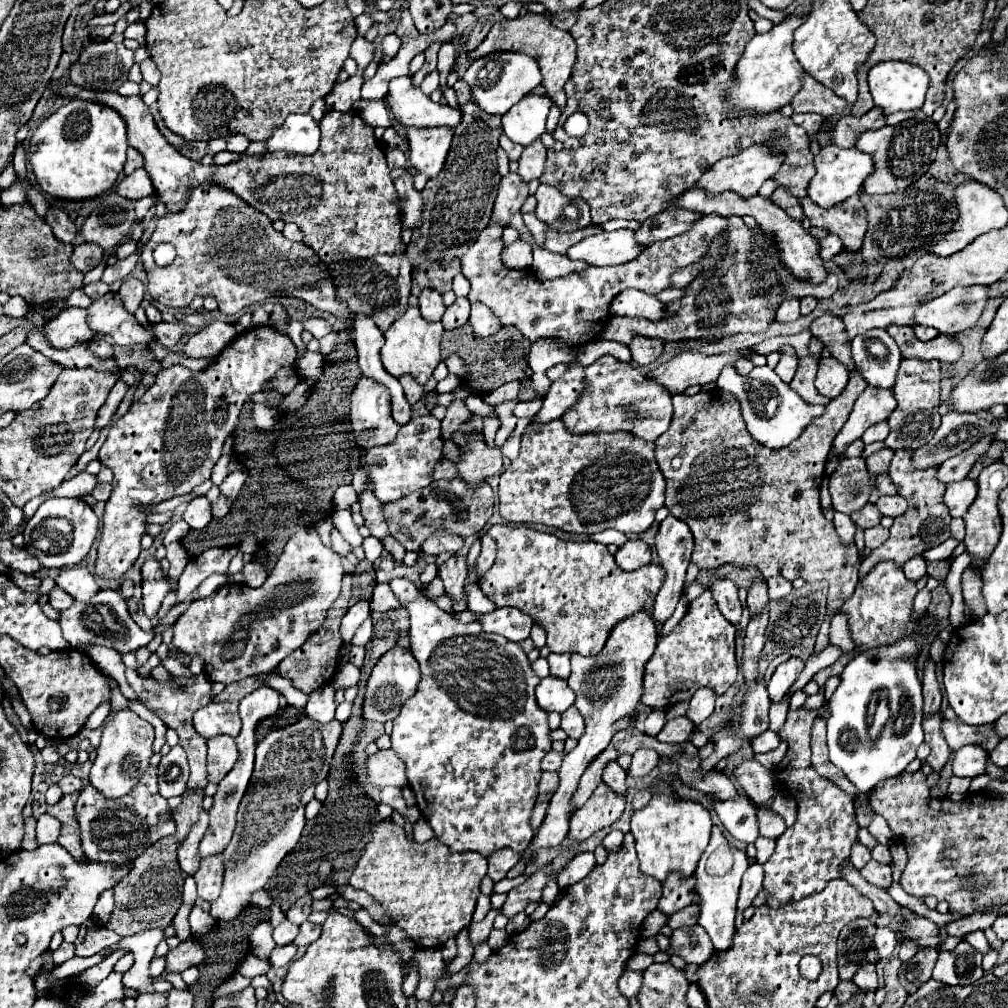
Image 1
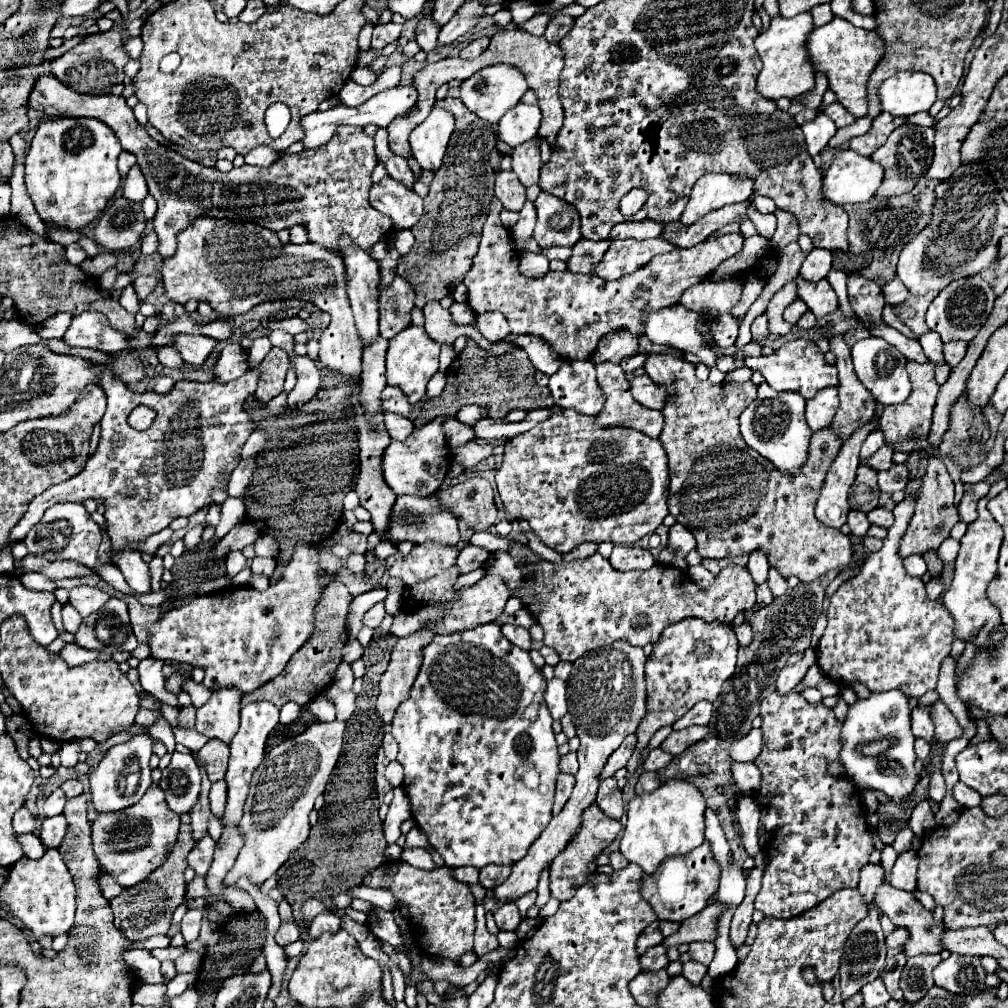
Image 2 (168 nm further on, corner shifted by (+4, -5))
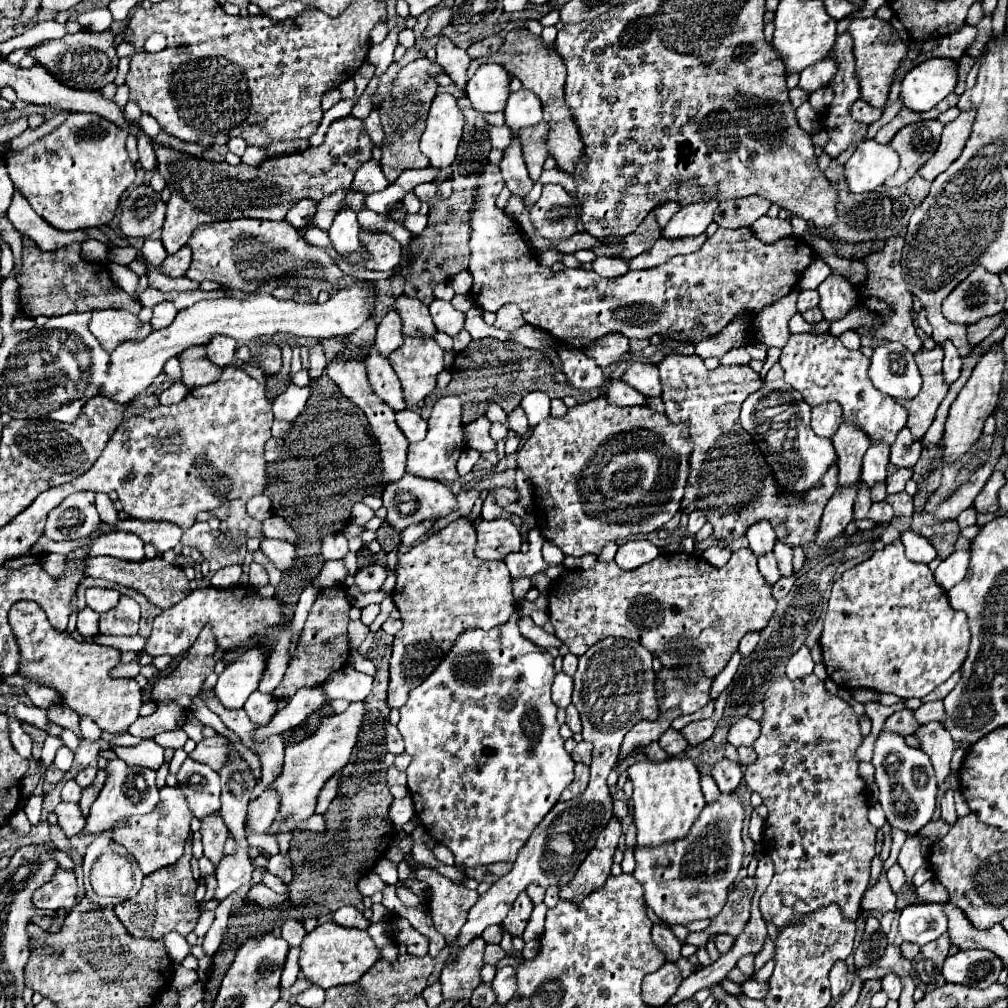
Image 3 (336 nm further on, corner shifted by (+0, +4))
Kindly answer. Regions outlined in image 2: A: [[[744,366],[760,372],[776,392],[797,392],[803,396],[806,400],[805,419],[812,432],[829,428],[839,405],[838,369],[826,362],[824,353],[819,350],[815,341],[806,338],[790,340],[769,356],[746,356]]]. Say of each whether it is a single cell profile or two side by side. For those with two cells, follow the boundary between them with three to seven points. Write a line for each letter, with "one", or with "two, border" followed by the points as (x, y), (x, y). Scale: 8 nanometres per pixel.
A: two, border (836, 387), (825, 387), (813, 398), (806, 401)

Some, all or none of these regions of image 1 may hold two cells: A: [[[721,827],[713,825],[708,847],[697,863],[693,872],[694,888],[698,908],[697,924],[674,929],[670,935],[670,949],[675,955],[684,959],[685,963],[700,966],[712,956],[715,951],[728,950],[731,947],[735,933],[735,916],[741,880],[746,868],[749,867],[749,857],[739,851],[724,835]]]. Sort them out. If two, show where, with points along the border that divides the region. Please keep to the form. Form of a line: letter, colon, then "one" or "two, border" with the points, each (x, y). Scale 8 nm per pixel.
A: two, border (696, 924), (699, 924), (707, 933), (716, 950)

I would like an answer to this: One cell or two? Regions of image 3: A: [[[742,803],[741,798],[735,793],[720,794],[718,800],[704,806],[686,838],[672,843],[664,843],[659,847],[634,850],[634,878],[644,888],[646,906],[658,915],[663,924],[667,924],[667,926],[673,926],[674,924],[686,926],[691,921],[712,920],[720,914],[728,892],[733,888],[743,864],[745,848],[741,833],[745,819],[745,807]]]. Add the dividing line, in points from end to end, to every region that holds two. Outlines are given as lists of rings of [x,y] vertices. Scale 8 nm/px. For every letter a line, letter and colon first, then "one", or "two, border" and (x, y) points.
A: one

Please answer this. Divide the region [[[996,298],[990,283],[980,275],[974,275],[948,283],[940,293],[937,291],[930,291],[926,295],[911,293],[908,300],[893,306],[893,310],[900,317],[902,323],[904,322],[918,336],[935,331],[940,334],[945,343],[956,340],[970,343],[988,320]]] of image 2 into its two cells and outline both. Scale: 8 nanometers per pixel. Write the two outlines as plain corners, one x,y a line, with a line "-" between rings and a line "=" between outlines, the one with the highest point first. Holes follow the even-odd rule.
980,275
956,280
948,283
940,293
937,293
936,298
931,302
927,310
925,316
926,324
930,327
930,331
938,332
945,343
956,340
970,343
976,337
985,321
988,320
996,298
990,283
=
930,291
926,295
914,295
911,293
908,300
893,306
893,310
900,317
902,323
904,322
914,334
922,336
930,331
930,327
926,324
925,316
936,296
937,291

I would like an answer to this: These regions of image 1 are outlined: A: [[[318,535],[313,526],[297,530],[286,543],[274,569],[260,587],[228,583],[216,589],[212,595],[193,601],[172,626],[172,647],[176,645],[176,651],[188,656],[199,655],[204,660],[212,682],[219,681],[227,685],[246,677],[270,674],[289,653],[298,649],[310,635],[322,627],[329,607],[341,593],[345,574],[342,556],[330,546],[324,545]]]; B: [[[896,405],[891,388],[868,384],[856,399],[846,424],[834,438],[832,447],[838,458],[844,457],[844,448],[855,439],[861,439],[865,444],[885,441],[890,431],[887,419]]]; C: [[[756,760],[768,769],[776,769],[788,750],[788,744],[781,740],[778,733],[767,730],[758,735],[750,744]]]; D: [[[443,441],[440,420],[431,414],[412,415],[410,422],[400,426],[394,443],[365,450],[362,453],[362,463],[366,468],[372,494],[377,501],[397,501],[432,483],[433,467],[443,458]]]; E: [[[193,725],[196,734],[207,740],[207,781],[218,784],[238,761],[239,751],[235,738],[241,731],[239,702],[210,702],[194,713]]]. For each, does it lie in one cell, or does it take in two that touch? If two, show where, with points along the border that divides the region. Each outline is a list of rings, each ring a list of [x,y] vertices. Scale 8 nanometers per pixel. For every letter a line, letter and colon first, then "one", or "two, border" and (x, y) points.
A: one
B: two, border (886, 420), (874, 422), (860, 436), (861, 438)
C: two, border (781, 740), (771, 750), (762, 753), (757, 752), (754, 755)
D: one
E: two, border (234, 738), (229, 734), (217, 734), (207, 740)

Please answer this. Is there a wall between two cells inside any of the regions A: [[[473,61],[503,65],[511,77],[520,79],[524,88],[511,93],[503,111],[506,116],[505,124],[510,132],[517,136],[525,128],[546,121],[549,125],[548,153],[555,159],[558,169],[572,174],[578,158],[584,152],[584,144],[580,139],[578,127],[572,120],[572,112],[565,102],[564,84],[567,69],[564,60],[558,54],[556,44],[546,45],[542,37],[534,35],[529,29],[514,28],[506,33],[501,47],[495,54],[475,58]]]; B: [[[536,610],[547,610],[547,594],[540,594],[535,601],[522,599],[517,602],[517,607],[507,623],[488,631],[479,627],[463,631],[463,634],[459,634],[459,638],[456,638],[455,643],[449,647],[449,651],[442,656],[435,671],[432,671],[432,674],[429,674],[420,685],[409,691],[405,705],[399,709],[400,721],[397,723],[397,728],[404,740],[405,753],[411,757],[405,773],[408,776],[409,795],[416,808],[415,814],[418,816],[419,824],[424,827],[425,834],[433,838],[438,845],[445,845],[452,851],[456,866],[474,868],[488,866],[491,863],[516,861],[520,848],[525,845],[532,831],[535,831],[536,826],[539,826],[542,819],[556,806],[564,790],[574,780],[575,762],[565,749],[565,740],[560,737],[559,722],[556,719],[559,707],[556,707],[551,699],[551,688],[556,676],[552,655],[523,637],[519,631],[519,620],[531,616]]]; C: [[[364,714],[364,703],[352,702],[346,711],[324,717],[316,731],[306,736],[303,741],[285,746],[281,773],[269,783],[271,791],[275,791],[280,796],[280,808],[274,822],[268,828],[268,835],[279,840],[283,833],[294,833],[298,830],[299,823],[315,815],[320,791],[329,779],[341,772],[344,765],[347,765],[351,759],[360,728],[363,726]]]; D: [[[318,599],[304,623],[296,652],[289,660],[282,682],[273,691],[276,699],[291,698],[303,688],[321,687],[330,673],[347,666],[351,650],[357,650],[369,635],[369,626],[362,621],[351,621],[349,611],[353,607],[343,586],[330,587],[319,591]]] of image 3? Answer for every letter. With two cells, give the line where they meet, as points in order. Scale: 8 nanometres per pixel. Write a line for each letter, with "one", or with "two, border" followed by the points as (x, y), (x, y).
A: two, border (524, 88), (528, 88), (539, 98), (543, 120)
B: one
C: one
D: two, border (350, 620), (346, 626), (346, 631), (348, 645), (351, 649)

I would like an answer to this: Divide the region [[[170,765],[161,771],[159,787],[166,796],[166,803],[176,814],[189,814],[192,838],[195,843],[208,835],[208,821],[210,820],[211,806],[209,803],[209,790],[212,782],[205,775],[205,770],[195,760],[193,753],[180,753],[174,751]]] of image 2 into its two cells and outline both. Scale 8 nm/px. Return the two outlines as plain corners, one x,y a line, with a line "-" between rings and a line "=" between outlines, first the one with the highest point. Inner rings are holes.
174,751
170,765
161,771
159,787
166,796
166,803
176,814
189,814
199,800
202,787
202,773
199,763
193,753
180,753
=
201,767
201,773
203,779
200,797
196,801
195,807
189,812
191,820
189,826
191,827
192,838
195,840
195,843
208,835
208,821
210,820
210,814
213,813
209,803
209,790
213,783
208,779
208,775
205,775
203,767

